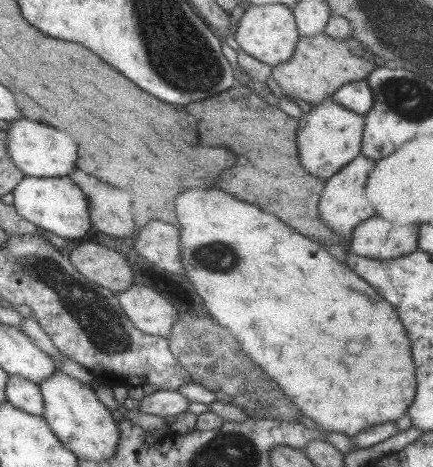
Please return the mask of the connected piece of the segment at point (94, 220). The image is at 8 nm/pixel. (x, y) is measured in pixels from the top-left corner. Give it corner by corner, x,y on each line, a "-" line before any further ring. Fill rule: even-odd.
73,169
69,173
69,179
79,185
79,189
86,197
92,227
121,241
126,237
134,237
141,221
135,223
131,221
132,215
129,215
131,203
127,193
107,183
101,183
99,179
85,175
79,169

